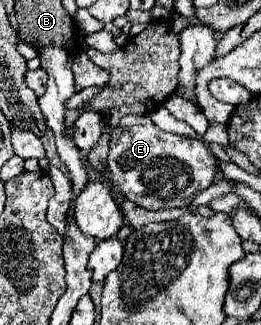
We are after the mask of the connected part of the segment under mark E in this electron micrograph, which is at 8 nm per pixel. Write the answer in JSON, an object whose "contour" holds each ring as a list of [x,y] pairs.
{"contour":[[[125,116],[119,124],[119,132],[111,136],[111,148],[107,166],[111,172],[111,184],[131,202],[147,210],[161,210],[161,208],[181,208],[189,206],[193,196],[207,186],[213,184],[215,174],[215,156],[211,154],[209,146],[201,140],[193,140],[179,134],[169,134],[159,130],[149,116]]]}

